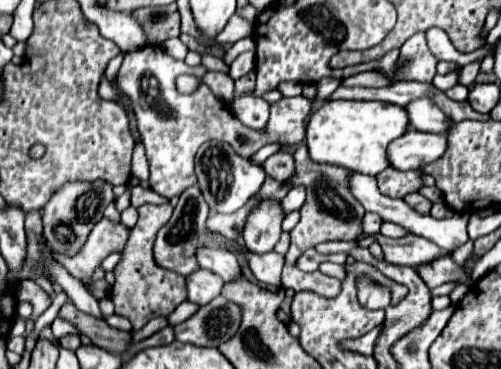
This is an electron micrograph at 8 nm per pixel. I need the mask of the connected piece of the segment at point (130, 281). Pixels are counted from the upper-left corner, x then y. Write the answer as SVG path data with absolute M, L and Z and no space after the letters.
M143 204L139 208L139 220L135 224L135 228L129 234L129 240L125 244L123 250L123 258L117 264L115 272L115 284L111 290L111 300L115 304L115 312L127 320L131 320L133 330L141 330L151 318L157 316L169 316L181 302L187 300L187 286L185 286L185 278L159 268L153 260L153 240L157 230L171 218L173 214L173 206L167 204Z

